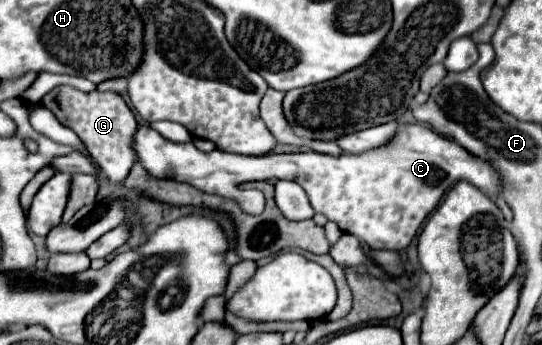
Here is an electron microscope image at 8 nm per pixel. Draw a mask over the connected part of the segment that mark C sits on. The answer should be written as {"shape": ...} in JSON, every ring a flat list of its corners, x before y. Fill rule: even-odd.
{"shape":[[144,125,134,137,134,149,138,161,154,177,170,177,194,185,206,193,218,193,234,199,248,214,259,215,265,207,262,194,245,192,238,187,242,181,256,179,288,179,296,181,308,195,316,213,324,213,330,221,336,221,344,233,356,235,372,249,400,251,410,245,420,223,438,205,446,189,456,181,470,181,482,189,488,197,502,193,500,177,492,171,488,161,468,155,456,141,440,137,424,125,404,125,382,147,364,151,360,155,342,153,338,157,322,155,316,151,292,153,292,155,260,155,246,157,226,151,204,153,194,143,172,143]]}

